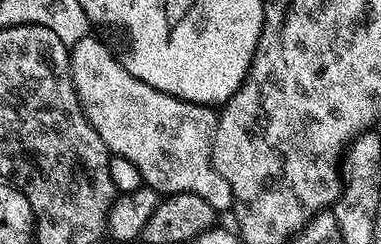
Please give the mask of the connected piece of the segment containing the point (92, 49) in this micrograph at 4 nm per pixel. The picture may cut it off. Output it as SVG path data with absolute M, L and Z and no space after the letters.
M101 37L81 38L77 44L69 47L69 52L72 80L84 116L88 124L96 128L100 140L104 140L111 155L128 160L128 164L136 164L143 183L158 191L159 195L195 194L200 196L200 200L208 200L208 204L216 212L229 211L233 207L234 197L228 180L224 180L224 176L220 176L220 172L216 172L216 168L210 163L214 133L218 127L218 114L214 106L185 102L183 98L165 94L144 84L144 80L136 80L132 72L119 64L117 56Z

